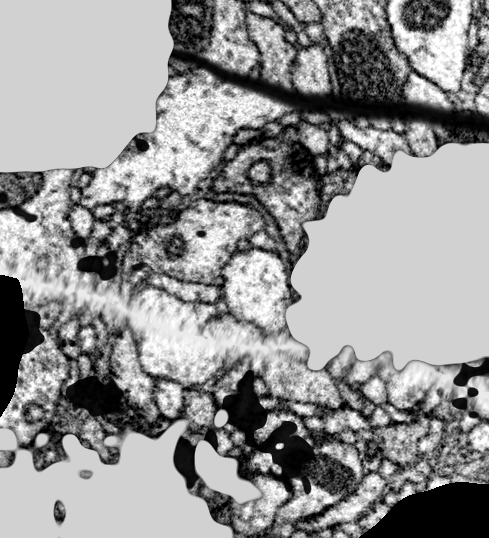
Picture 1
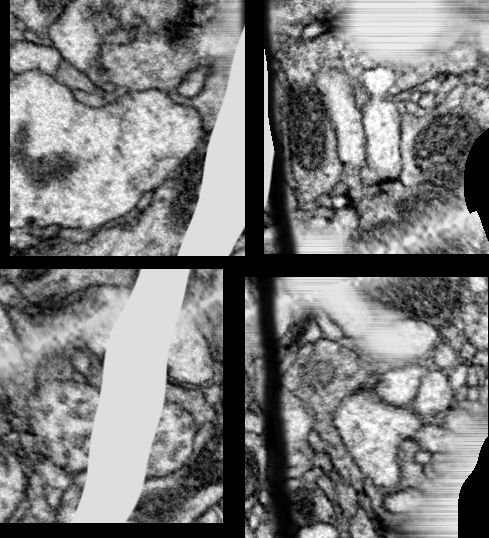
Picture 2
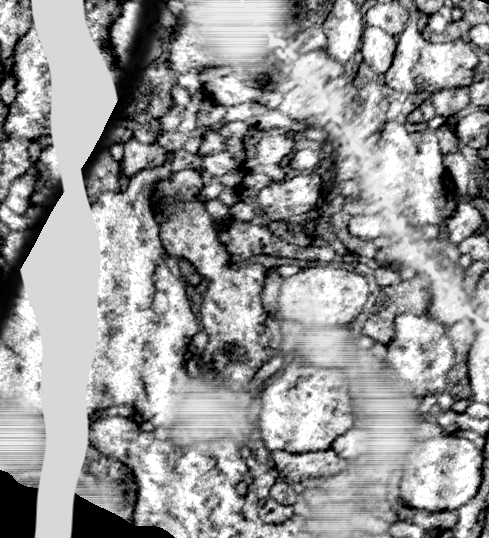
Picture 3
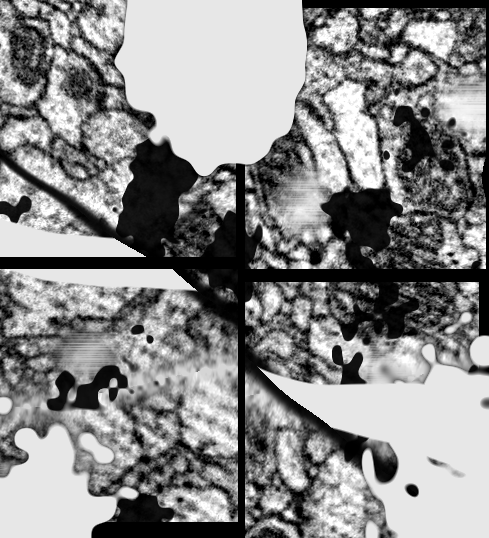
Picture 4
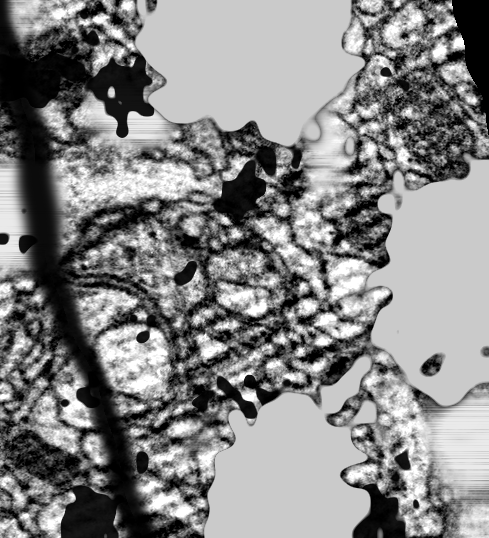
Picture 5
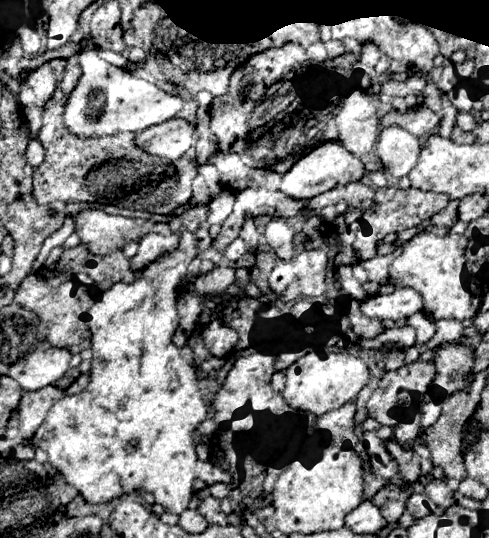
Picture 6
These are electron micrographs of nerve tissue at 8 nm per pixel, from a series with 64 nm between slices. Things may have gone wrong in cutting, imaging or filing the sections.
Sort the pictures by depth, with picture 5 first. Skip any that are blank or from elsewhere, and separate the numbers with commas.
5, 1, 6, 3, 4, 2

